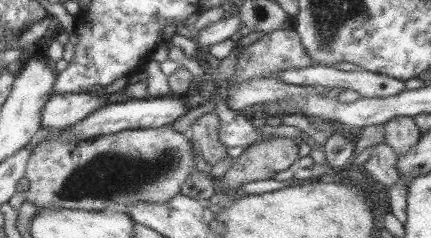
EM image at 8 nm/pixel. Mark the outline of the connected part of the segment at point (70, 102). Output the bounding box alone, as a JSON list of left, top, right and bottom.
[40,92,106,129]

